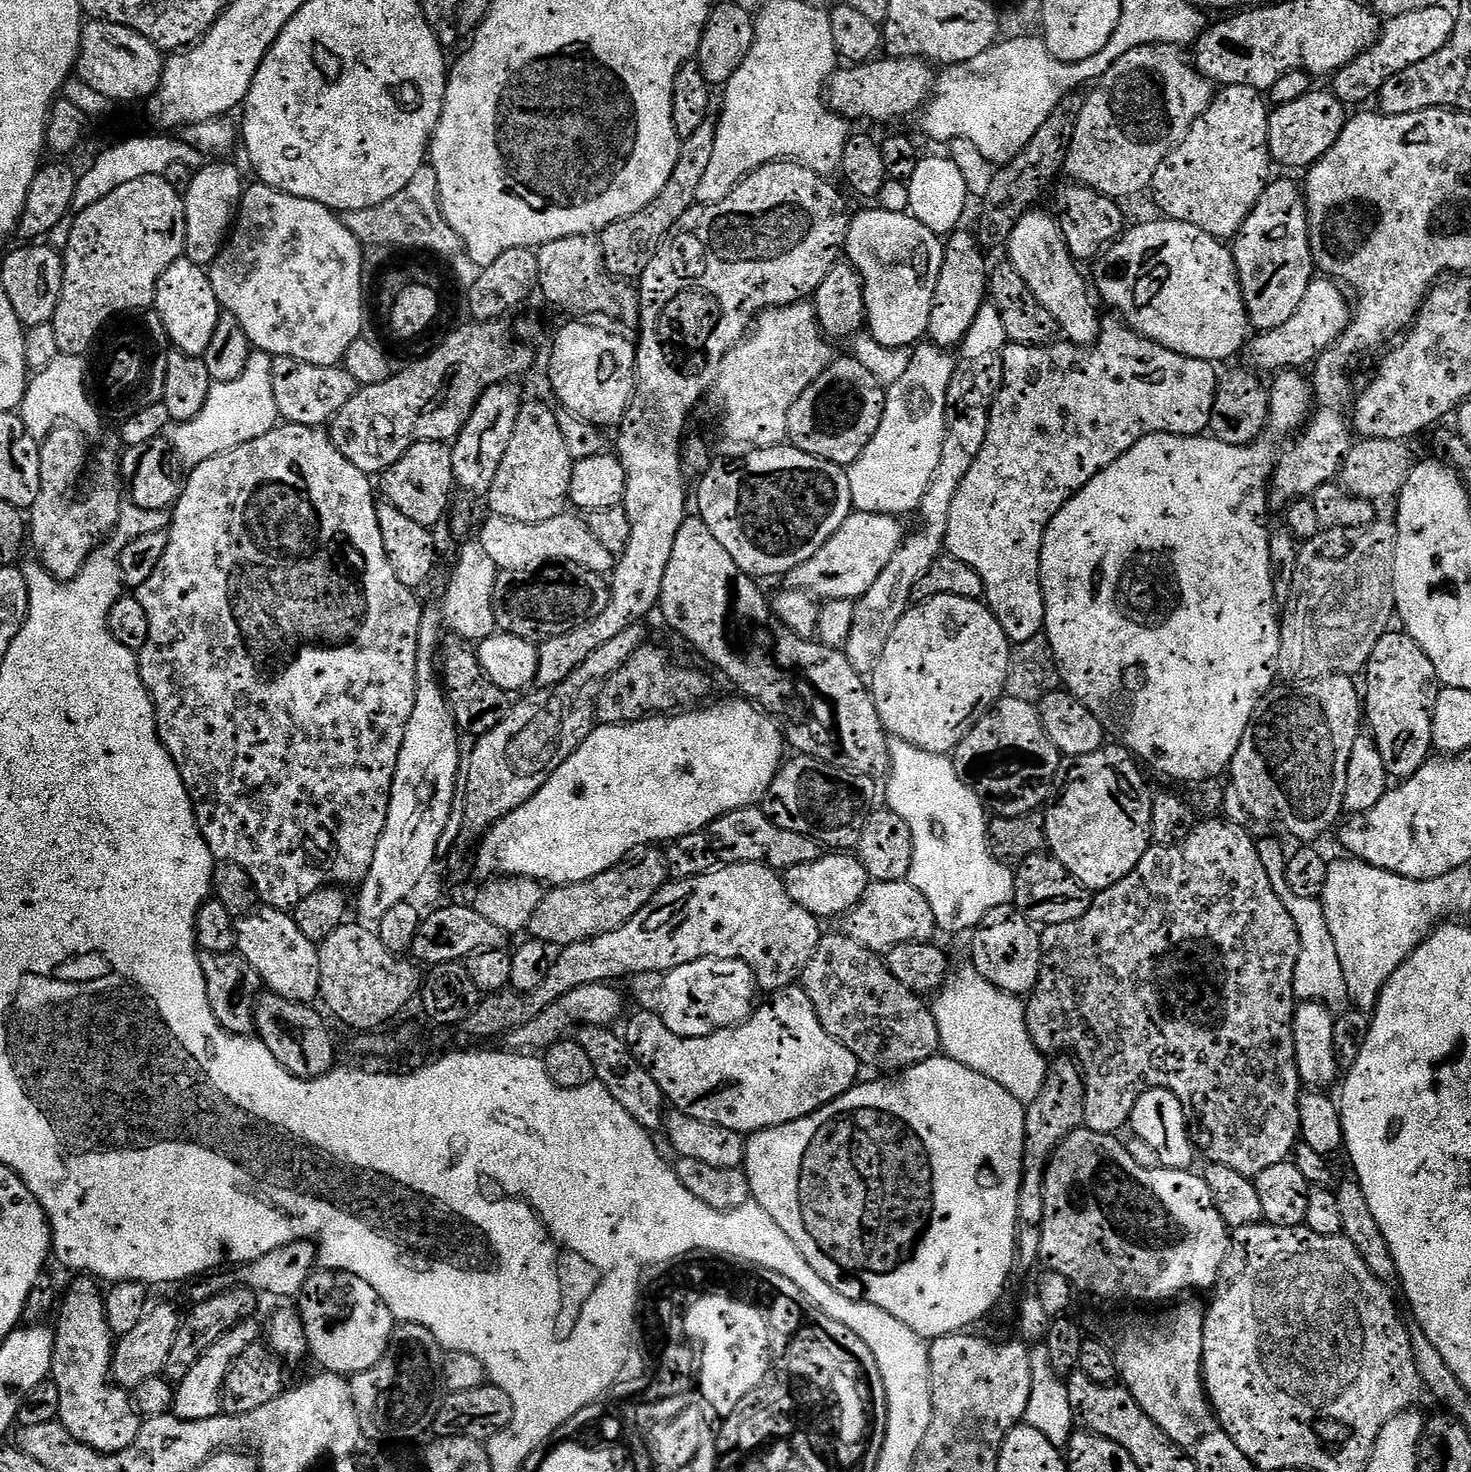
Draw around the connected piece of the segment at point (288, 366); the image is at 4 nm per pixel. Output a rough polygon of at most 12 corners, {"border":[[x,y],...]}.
{"border":[[272,362],[281,421],[321,426],[344,408],[343,367]]}

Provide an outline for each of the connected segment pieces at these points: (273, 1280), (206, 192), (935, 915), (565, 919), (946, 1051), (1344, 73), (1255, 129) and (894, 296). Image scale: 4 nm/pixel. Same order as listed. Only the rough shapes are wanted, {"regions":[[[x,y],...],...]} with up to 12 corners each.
{"regions":[[[298,1240],[233,1276],[191,1285],[193,1305],[235,1288],[292,1296],[317,1263],[315,1243]],[[208,162],[183,195],[185,259],[222,249],[244,184]],[[900,742],[887,811],[906,883],[944,932],[1011,901],[1013,873],[972,825],[943,755]],[[650,861],[545,891],[527,917],[544,946],[625,924],[662,887]],[[980,976],[935,993],[939,1051],[1001,1093],[1028,1088],[1025,1005]],[[1440,2],[1385,19],[1372,44],[1331,77],[1362,99],[1440,50],[1455,24]],[[1224,86],[1157,166],[1167,219],[1232,238],[1264,194],[1266,104]],[[904,210],[860,212],[842,252],[867,335],[925,335],[938,236]]]}

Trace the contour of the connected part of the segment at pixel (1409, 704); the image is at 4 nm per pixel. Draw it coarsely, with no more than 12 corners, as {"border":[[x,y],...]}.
{"border":[[1403,631],[1364,668],[1370,740],[1400,778],[1429,707],[1428,660]]}

